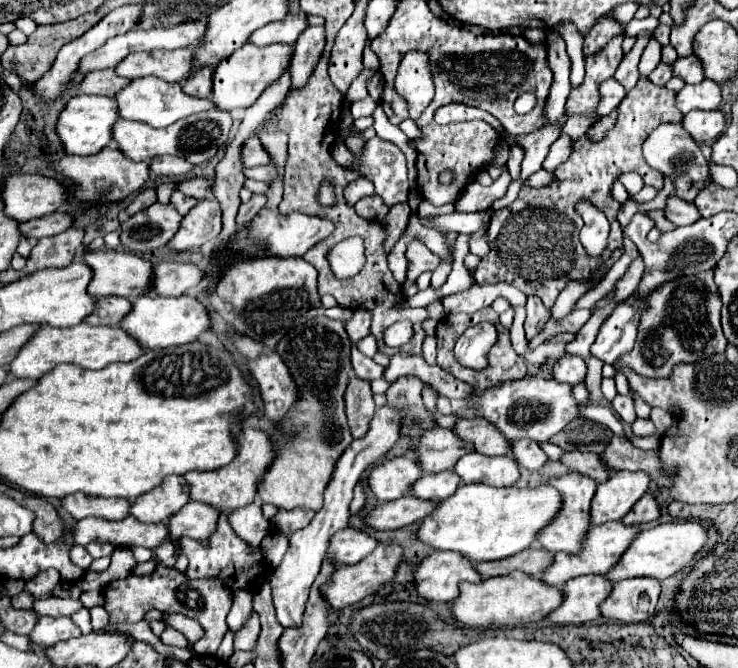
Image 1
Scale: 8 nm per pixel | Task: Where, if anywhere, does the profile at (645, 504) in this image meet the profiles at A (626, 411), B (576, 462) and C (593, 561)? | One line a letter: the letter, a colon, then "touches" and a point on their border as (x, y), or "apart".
A: apart
B: apart
C: touches (630, 525)

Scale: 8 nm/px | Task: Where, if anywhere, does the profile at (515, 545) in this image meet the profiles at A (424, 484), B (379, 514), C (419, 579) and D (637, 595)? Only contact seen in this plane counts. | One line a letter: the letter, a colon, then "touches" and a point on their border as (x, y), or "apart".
A: touches (450, 495)
B: touches (428, 513)
C: touches (454, 552)
D: apart

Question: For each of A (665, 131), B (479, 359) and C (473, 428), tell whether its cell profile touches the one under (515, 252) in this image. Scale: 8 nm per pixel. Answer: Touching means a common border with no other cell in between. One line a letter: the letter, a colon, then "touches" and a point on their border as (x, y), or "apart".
A: touches (643, 144)
B: apart
C: apart

